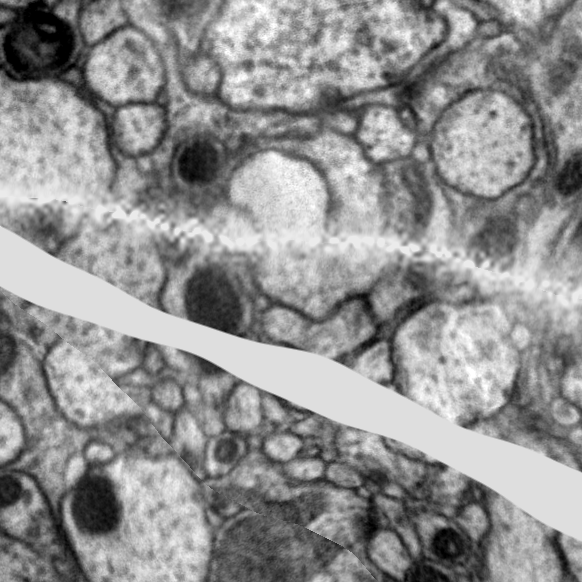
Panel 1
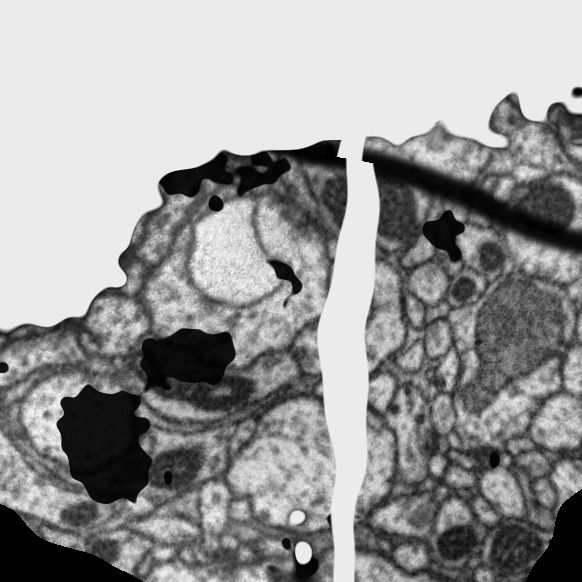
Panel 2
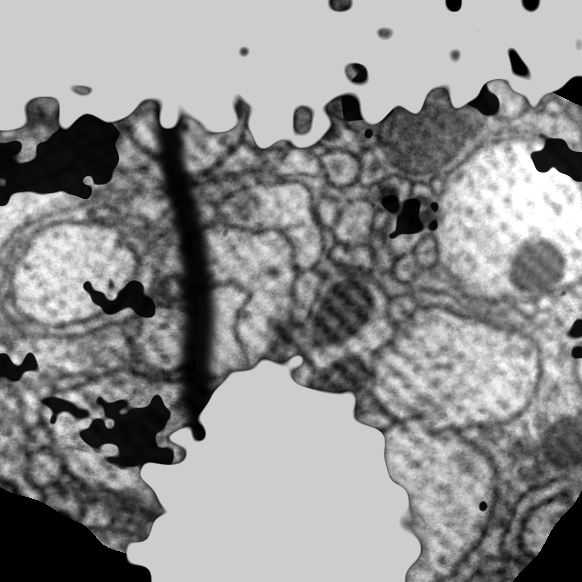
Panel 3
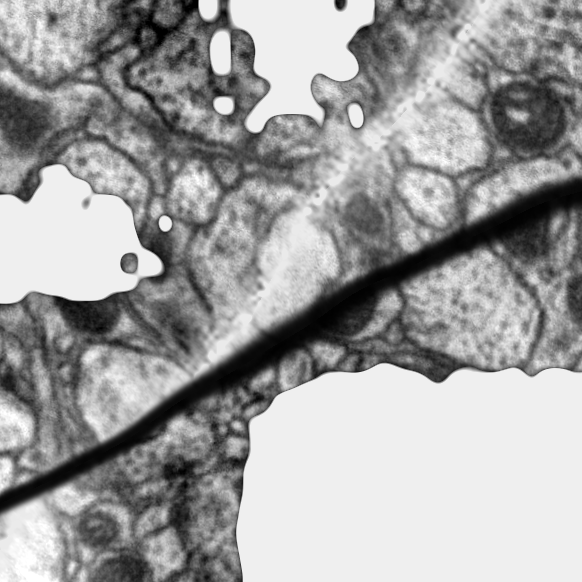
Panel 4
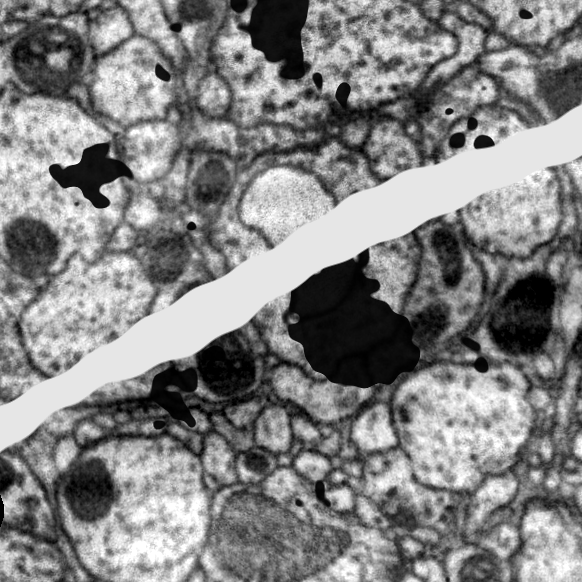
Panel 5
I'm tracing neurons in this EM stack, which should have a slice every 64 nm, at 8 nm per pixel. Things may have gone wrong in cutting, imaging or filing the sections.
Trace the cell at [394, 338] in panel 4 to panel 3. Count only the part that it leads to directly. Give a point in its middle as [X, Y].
[401, 306]

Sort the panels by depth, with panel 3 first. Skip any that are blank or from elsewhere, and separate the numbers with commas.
3, 2, 1, 5, 4

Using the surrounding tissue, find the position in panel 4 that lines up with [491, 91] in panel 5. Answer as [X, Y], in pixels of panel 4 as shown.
[92, 122]

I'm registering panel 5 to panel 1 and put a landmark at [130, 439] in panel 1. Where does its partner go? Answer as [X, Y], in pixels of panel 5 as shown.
[122, 419]

